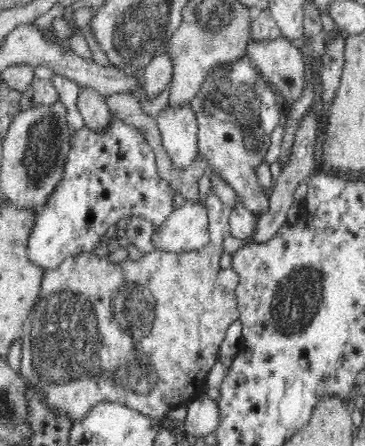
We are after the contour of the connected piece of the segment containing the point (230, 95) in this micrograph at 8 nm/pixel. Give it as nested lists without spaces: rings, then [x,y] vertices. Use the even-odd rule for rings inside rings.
[[[242,58],[230,66],[214,66],[190,105],[197,118],[197,153],[208,163],[208,171],[215,171],[232,187],[250,213],[256,217],[265,214],[270,207],[270,190],[258,184],[256,169],[266,163],[272,131],[283,119],[273,88],[263,81],[254,64],[246,64]]]

